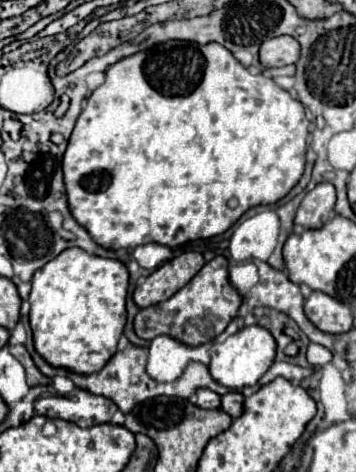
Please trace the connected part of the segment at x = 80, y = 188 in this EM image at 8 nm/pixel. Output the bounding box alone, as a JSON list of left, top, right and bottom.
[63,41,309,249]

